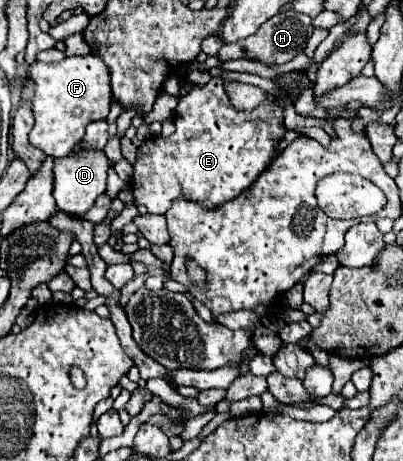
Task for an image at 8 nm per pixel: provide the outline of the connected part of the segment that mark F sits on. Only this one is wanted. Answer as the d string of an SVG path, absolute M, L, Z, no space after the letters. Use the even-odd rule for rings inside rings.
M96 55L66 57L60 63L36 63L28 69L28 77L32 77L32 81L36 83L36 93L32 99L36 123L30 131L30 143L34 147L40 147L46 155L70 155L74 145L84 135L86 125L106 119L110 111L110 69Z

